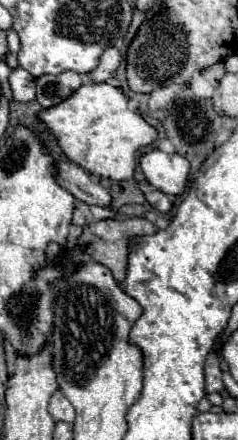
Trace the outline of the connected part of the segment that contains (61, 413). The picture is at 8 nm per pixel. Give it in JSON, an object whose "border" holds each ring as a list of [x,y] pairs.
{"border":[[[57,390],[53,396],[51,396],[51,402],[49,402],[49,412],[53,416],[55,422],[59,420],[65,420],[65,422],[73,422],[75,420],[75,408],[71,406],[71,402],[63,396],[61,390]]]}

